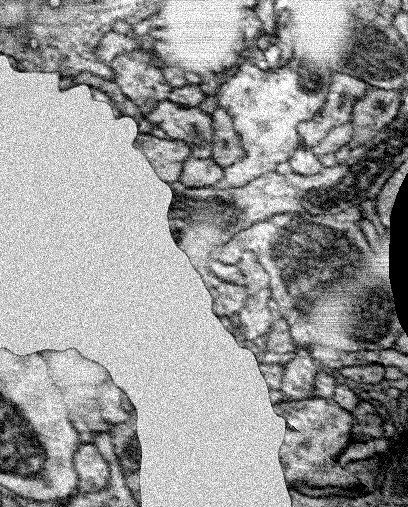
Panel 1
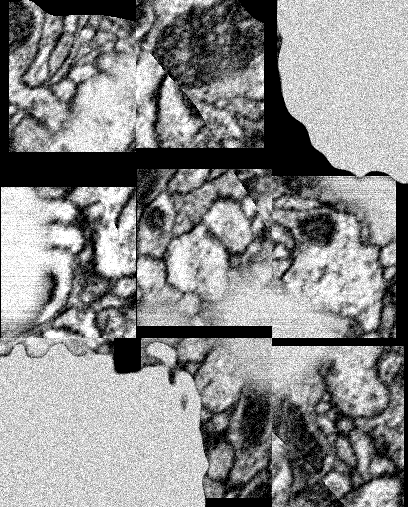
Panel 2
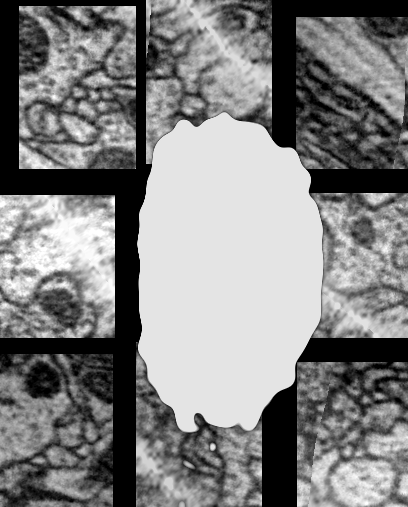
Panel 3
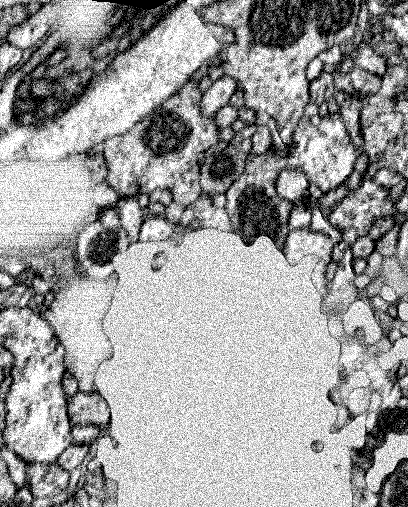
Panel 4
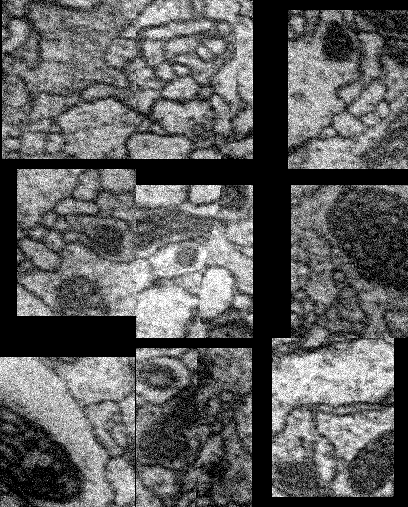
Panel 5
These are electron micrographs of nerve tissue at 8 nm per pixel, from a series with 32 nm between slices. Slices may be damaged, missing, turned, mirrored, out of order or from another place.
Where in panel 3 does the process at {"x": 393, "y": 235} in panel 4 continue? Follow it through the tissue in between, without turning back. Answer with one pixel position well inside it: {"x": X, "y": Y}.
{"x": 354, "y": 387}

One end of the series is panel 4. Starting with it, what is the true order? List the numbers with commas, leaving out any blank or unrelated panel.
4, 1, 5, 2, 3

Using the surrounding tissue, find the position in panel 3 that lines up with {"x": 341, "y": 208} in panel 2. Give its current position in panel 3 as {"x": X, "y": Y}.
{"x": 71, "y": 388}

